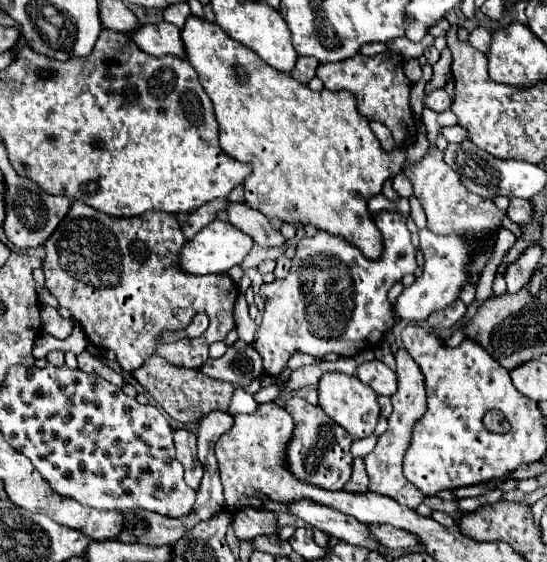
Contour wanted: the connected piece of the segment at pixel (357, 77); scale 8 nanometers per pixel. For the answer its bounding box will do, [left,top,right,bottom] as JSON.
[317,51,417,145]

